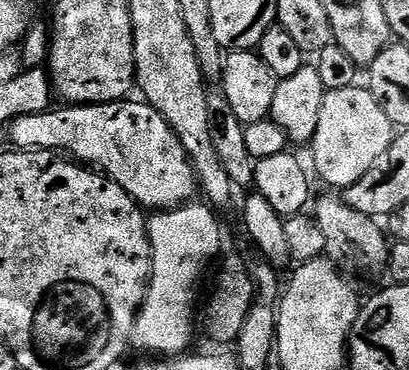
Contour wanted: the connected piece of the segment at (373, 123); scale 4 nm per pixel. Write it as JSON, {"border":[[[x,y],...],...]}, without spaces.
{"border":[[[366,87],[324,91],[321,118],[317,118],[317,134],[313,141],[315,168],[319,176],[335,190],[353,186],[384,159],[391,148],[393,125],[377,98]]]}

